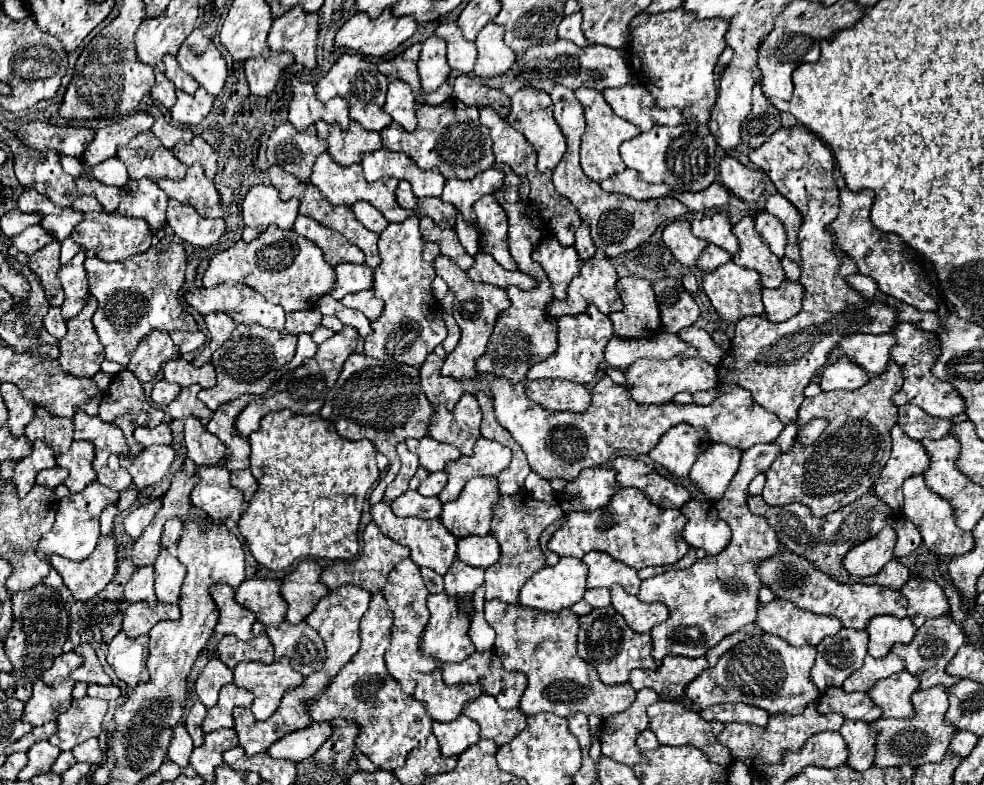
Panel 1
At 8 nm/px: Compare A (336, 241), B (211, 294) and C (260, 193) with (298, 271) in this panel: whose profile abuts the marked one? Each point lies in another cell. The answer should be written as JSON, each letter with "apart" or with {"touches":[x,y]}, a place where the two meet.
{"A":{"touches":[315,245]},"B":{"touches":[253,289]},"C":{"touches":[265,230]}}

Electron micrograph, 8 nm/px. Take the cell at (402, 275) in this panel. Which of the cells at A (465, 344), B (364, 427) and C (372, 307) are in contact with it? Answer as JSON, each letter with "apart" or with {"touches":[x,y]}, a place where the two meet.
{"A":{"touches":[434,265]},"B":{"touches":[390,360]},"C":{"touches":[383,304]}}

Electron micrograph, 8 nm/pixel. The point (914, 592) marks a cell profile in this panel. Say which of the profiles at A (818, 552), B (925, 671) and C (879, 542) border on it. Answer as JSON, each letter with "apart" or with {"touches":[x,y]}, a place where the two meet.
{"A":{"touches":[905,582]},"B":{"touches":[933,618]},"C":"apart"}

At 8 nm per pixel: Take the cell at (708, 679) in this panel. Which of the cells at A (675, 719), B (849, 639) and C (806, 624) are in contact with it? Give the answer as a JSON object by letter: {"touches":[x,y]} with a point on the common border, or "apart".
{"A":{"touches":[687,706]},"B":{"touches":[810,671]},"C":{"touches":[786,641]}}

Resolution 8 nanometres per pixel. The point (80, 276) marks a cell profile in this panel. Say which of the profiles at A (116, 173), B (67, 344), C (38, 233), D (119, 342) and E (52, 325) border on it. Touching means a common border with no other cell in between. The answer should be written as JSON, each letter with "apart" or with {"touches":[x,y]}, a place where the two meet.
{"A":"apart","B":{"touches":[80,309]},"C":"apart","D":{"touches":[86,276]},"E":{"touches":[62,313]}}

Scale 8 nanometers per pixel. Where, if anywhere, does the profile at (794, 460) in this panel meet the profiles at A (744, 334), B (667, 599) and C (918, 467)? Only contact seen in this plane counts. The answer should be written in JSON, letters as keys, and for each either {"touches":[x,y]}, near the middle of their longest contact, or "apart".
{"A":{"touches":[798,411]},"B":{"touches":[773,462]},"C":{"touches":[888,457]}}

